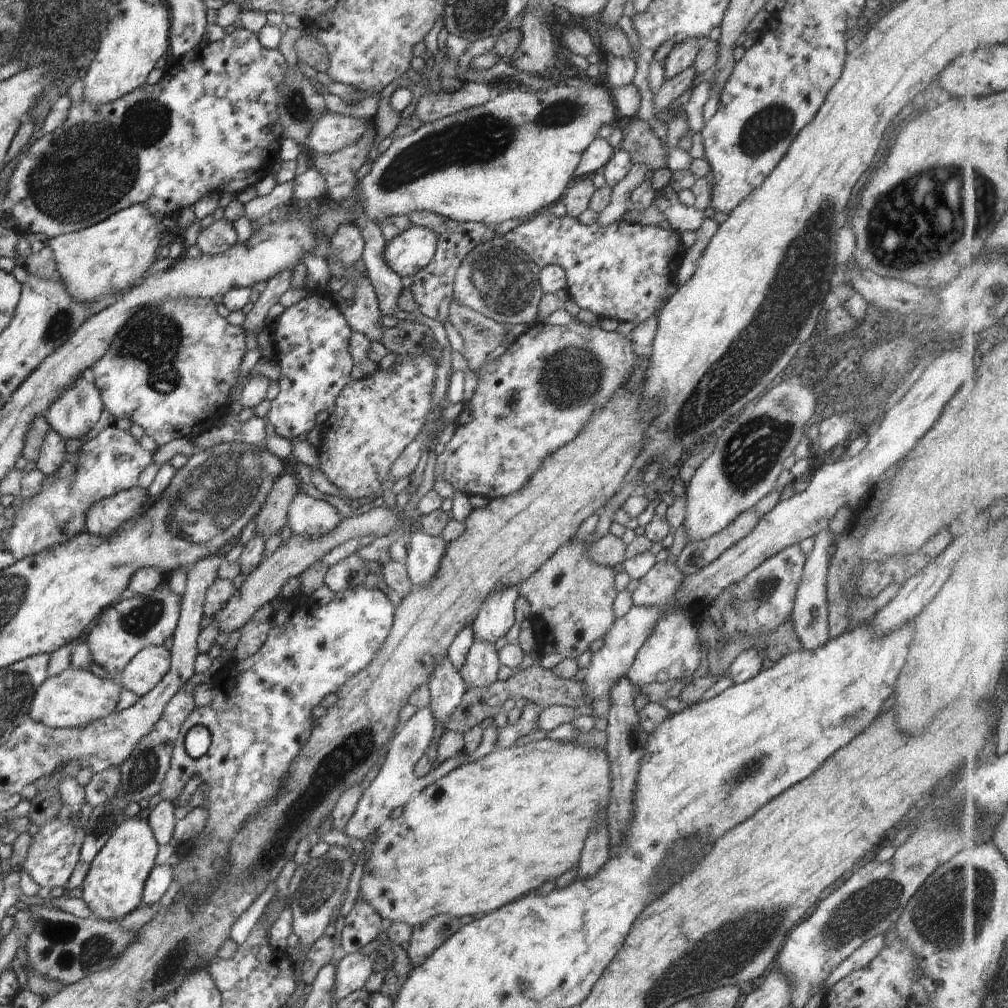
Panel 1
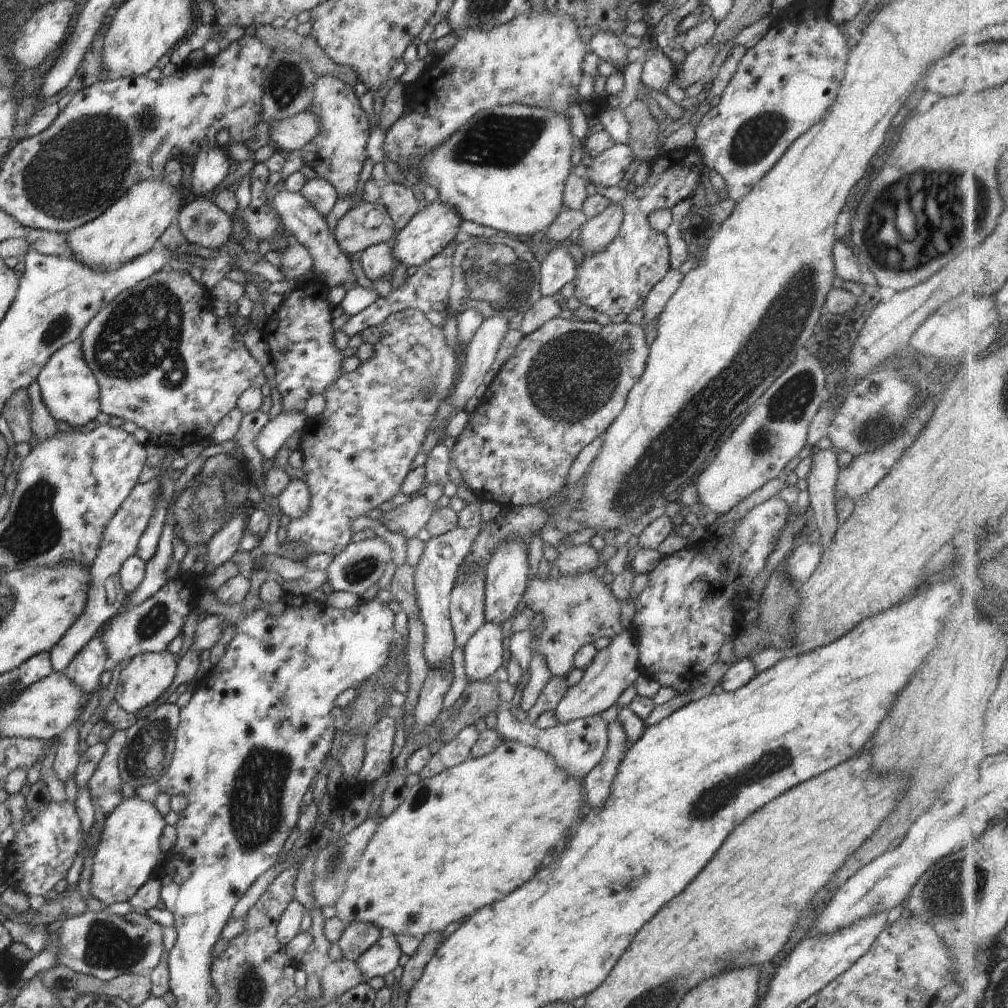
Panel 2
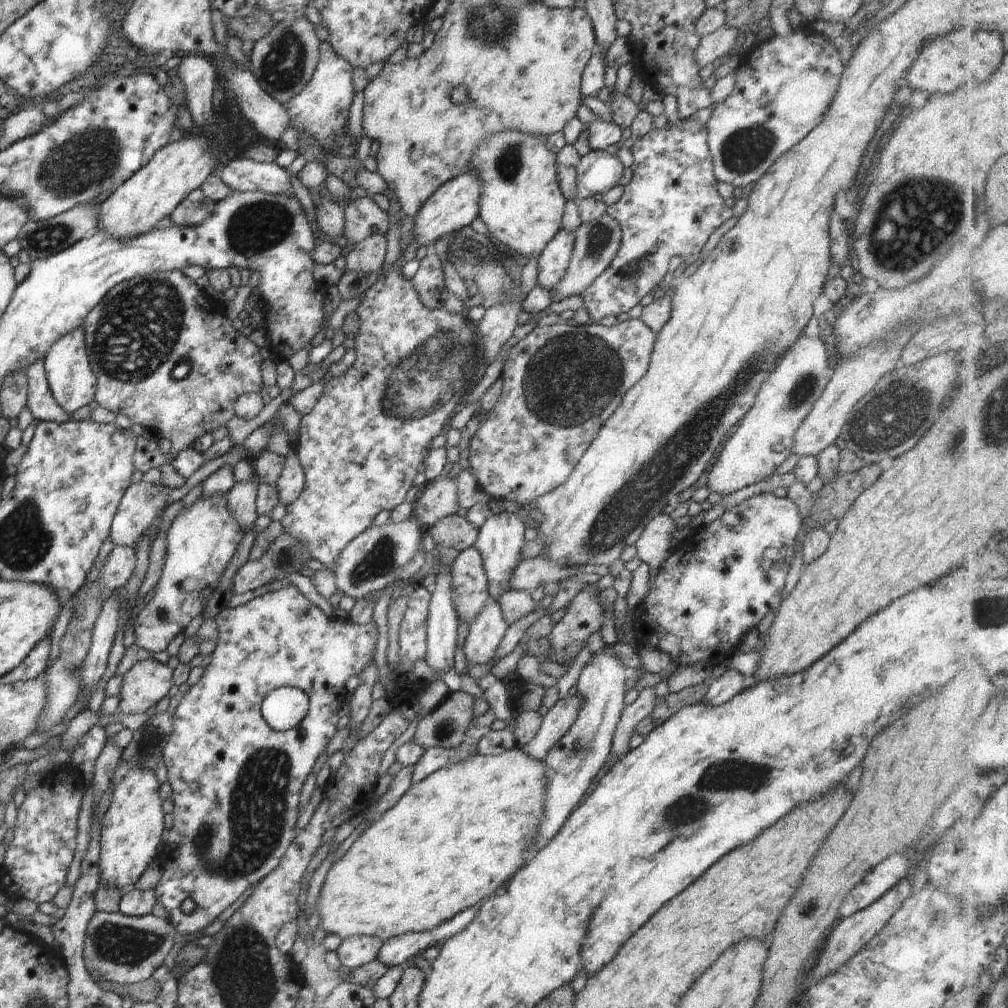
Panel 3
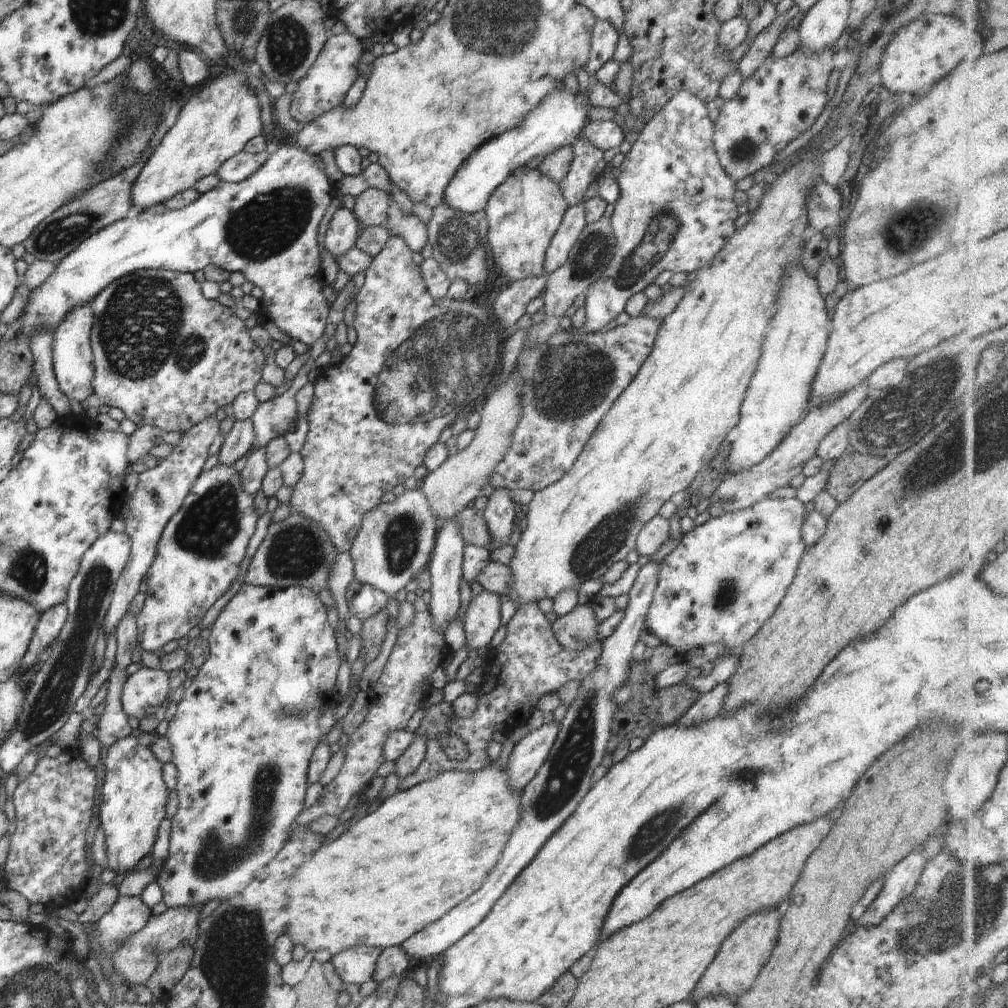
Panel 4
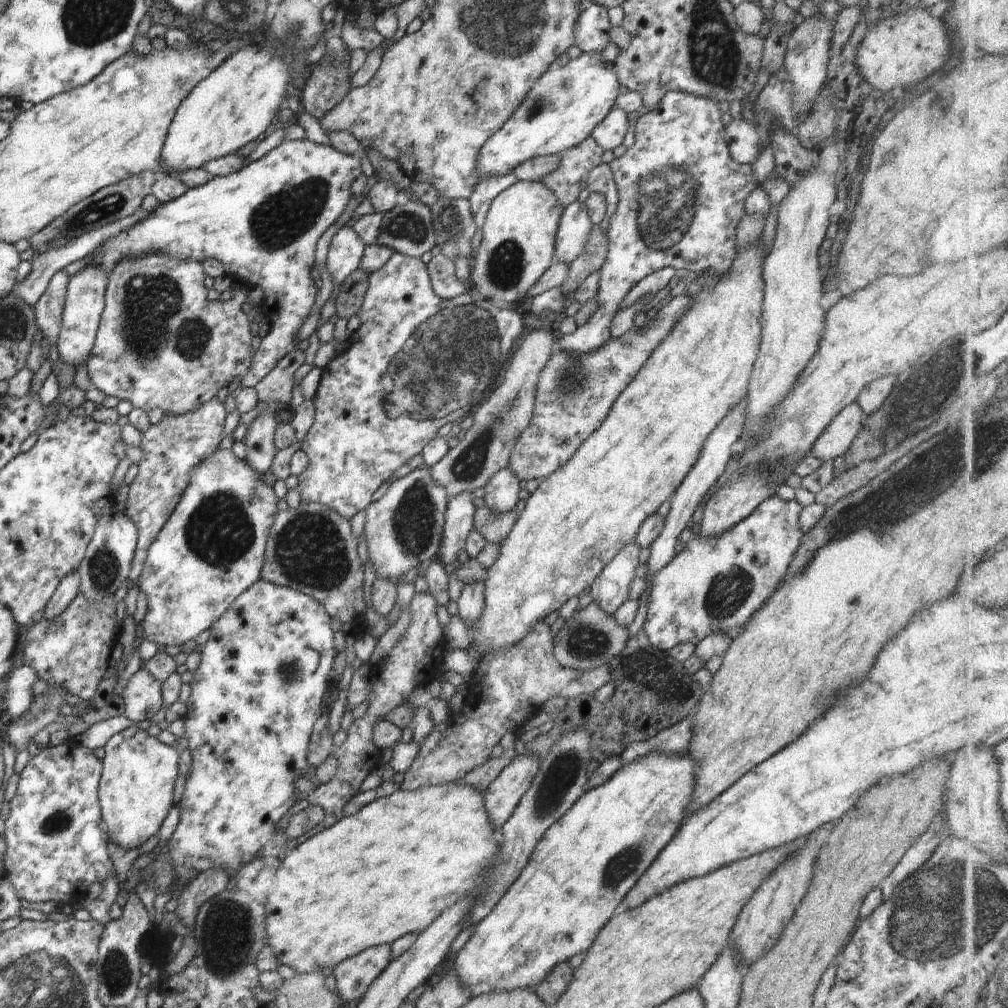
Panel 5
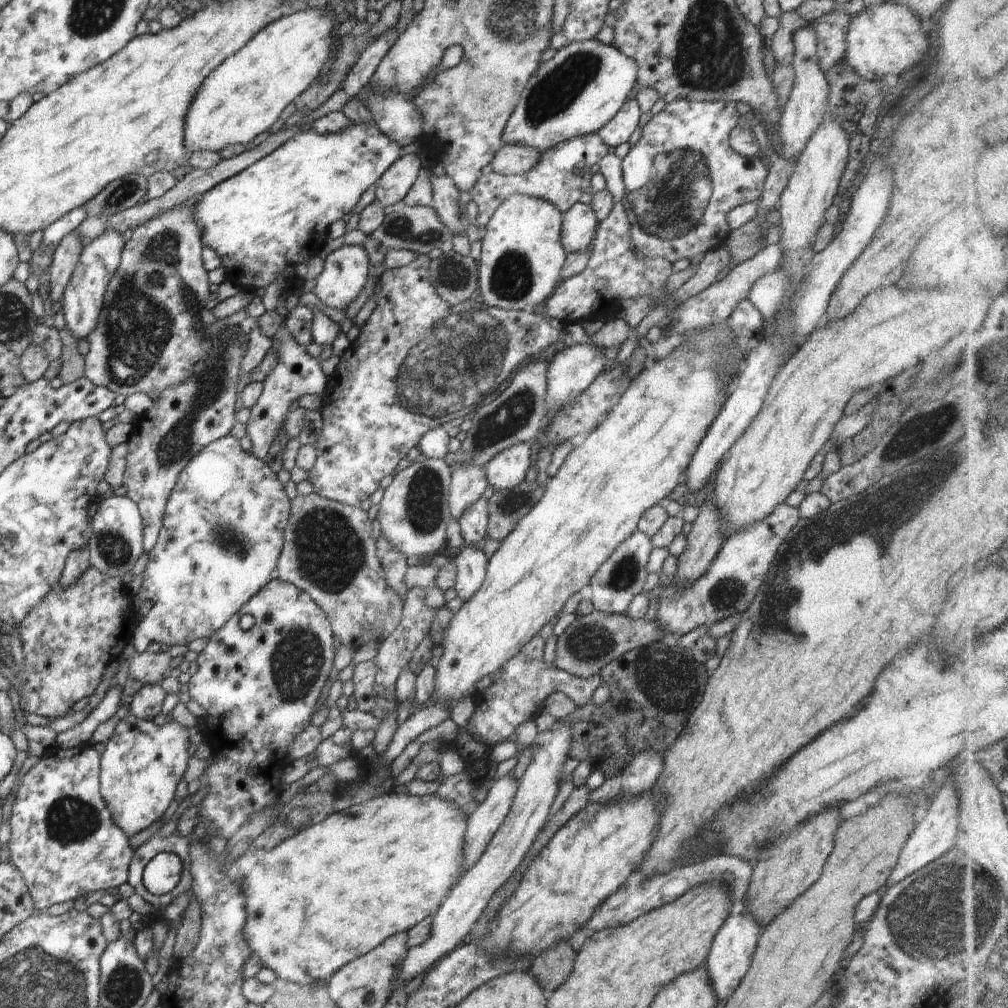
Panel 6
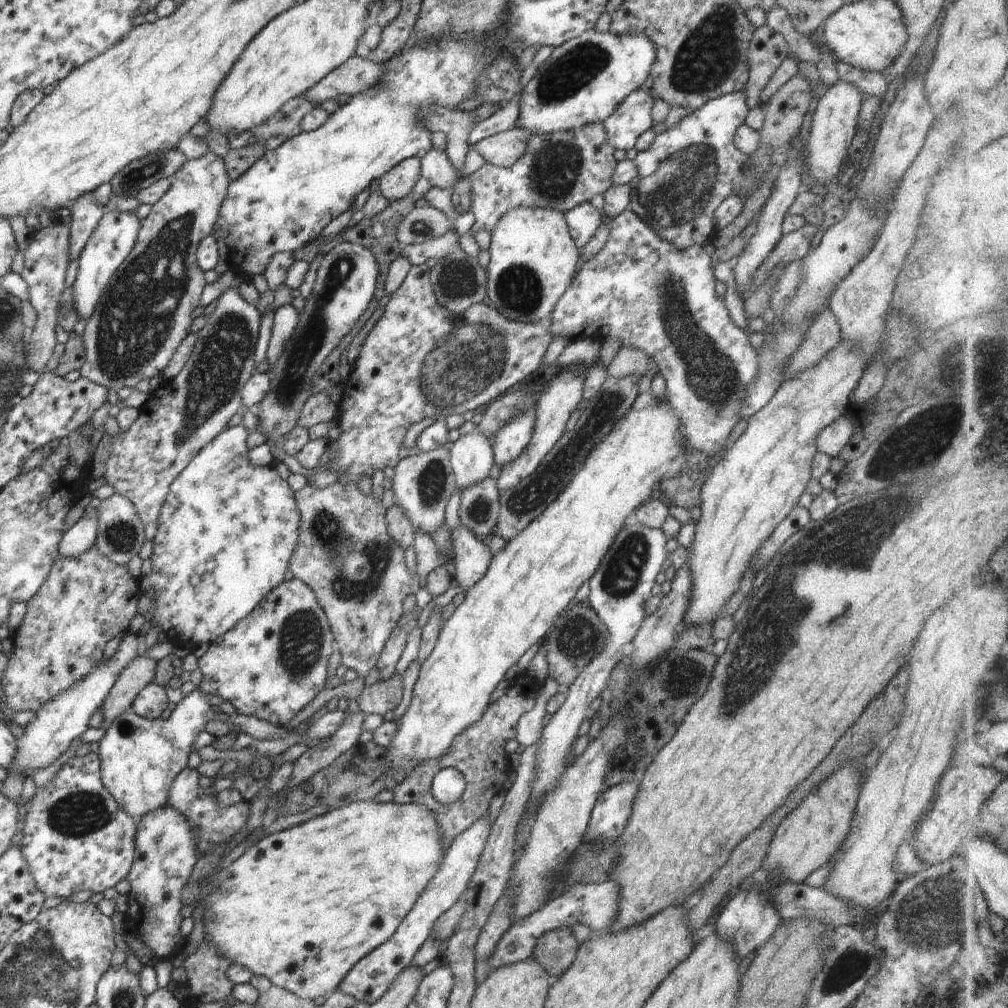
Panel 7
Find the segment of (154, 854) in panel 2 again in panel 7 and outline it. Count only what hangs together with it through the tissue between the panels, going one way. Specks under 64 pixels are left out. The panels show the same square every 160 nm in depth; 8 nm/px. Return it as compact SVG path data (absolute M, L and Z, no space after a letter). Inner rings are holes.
M196 688L177 704L177 709L168 720L144 719L129 710L112 722L104 738L98 742L100 776L104 786L124 812L128 812L128 816L138 819L167 805L170 786L188 766L194 741L204 731L204 726L214 721L218 714L208 702L208 694Z

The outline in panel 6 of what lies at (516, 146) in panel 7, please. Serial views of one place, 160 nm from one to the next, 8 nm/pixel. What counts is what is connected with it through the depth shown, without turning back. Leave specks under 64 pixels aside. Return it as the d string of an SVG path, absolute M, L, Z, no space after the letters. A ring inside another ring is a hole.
M502 144L490 162L494 172L507 176L523 174L540 161L541 152L532 146Z

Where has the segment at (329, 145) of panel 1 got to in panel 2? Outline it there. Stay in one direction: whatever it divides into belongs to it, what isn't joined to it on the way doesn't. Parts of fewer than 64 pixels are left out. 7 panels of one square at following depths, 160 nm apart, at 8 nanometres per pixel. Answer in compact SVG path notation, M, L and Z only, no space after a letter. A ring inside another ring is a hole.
M304 111L269 125L270 142L284 150L302 150L319 133L319 118L312 111Z

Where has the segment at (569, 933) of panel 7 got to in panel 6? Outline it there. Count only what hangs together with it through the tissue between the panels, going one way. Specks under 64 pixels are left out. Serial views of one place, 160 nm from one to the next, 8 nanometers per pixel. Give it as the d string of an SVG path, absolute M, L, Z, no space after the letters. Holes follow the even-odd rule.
M560 941L532 958L530 975L543 990L554 991L566 982L573 969L576 952L569 942Z

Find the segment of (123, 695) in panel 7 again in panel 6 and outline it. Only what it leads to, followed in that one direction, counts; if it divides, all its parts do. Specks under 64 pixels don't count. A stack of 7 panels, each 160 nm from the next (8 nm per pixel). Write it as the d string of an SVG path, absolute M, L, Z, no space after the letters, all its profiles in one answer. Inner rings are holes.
M161 651L138 653L128 664L128 678L138 680L144 685L157 684L166 676L170 661L169 654Z

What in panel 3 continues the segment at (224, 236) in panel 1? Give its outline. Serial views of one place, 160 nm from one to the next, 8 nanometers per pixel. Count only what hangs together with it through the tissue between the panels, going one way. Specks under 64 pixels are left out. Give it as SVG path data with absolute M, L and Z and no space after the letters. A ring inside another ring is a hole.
M202 189L193 190L184 200L177 203L169 216L174 225L194 227L202 224L208 216L215 212L215 202L208 198Z

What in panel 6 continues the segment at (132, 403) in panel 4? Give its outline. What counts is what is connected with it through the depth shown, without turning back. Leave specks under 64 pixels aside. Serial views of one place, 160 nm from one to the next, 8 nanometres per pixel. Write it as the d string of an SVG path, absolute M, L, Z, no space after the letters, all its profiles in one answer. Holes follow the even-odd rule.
M196 201L178 204L178 208L168 208L134 228L132 238L122 250L120 265L106 288L96 328L87 337L90 348L84 357L84 377L92 384L125 397L138 392L161 394L170 386L182 384L192 374L194 364L226 332L222 330L214 338L208 338L208 328L217 319L206 308L211 292L201 256L202 232L198 222L194 222L194 206Z

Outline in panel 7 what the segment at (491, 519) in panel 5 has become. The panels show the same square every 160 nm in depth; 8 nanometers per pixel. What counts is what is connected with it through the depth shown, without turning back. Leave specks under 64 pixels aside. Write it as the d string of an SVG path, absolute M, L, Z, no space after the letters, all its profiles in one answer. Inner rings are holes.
M635 373L620 379L608 375L600 390L588 400L576 426L569 432L566 431L560 441L556 442L536 472L528 478L524 478L520 484L516 484L514 489L499 492L500 510L495 527L497 536L507 542L510 541L560 496L560 492L566 487L566 482L572 480L570 476L578 470L578 466L582 466L582 462L590 453L591 448L600 444L602 438L614 428L614 424L620 421L620 418L624 418L626 412L632 408L639 396L639 383L642 375Z

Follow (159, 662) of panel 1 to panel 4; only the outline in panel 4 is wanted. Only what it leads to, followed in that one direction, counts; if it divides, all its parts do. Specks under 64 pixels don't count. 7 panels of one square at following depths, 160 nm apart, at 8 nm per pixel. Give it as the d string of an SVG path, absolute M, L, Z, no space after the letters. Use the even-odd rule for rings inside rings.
M141 667L123 684L121 703L128 717L156 714L169 693L169 676L162 669Z

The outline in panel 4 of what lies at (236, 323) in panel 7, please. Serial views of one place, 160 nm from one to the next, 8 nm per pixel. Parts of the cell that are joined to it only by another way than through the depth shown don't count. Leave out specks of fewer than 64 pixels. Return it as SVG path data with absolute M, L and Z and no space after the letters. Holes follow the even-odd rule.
M210 417L183 432L180 443L172 446L171 454L161 459L159 465L140 473L136 490L132 494L127 494L129 510L123 513L126 524L124 533L130 537L131 553L128 564L115 582L111 603L101 624L108 637L129 611L134 596L142 590L141 582L153 563L162 531L170 518L178 512L186 496L191 493L195 480L201 475L200 470L209 457L208 447L219 434L219 426L220 423L215 417Z

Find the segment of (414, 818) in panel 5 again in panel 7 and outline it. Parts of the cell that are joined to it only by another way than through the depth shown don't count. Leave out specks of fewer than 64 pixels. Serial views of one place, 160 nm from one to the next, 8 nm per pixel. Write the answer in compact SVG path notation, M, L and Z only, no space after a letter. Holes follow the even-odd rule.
M371 799L328 811L299 826L293 826L288 830L278 832L278 834L270 834L270 836L260 839L238 860L226 863L218 869L210 878L199 903L204 906L202 917L204 938L231 965L240 964L242 968L248 968L253 975L268 978L272 985L292 992L300 1000L318 1000L324 996L330 996L334 991L339 990L338 986L342 984L342 980L363 957L373 952L378 946L385 944L394 935L397 927L404 920L404 916L416 904L416 898L420 896L420 892L424 892L430 878L434 878L434 874L438 872L446 852L447 850L444 850L444 846L442 846L440 832L438 832L436 816L432 812L428 812L426 808L422 808L420 804L376 803Z

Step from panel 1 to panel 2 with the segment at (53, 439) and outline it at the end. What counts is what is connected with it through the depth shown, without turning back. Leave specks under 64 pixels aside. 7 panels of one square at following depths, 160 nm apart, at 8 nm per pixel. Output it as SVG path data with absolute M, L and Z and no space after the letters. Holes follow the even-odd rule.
M34 381L26 389L31 402L31 429L34 434L34 440L47 441L59 432L56 427L56 420L42 400L39 384Z

